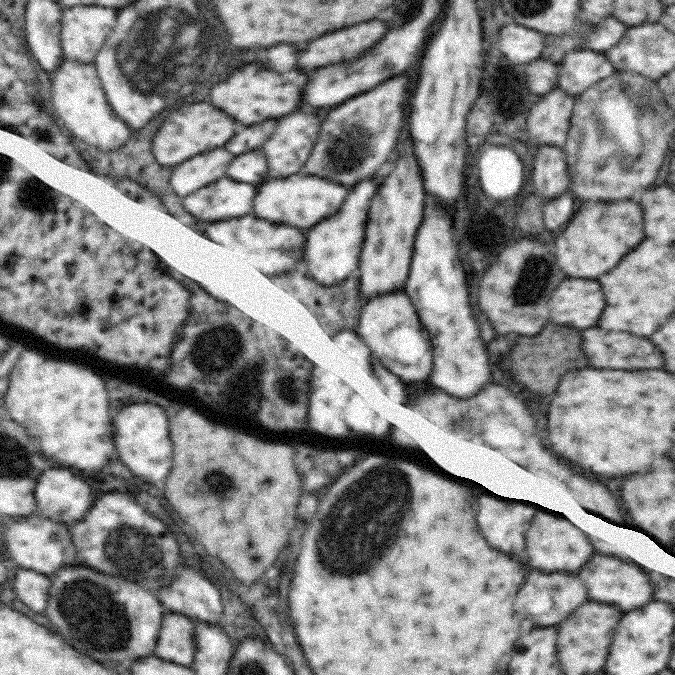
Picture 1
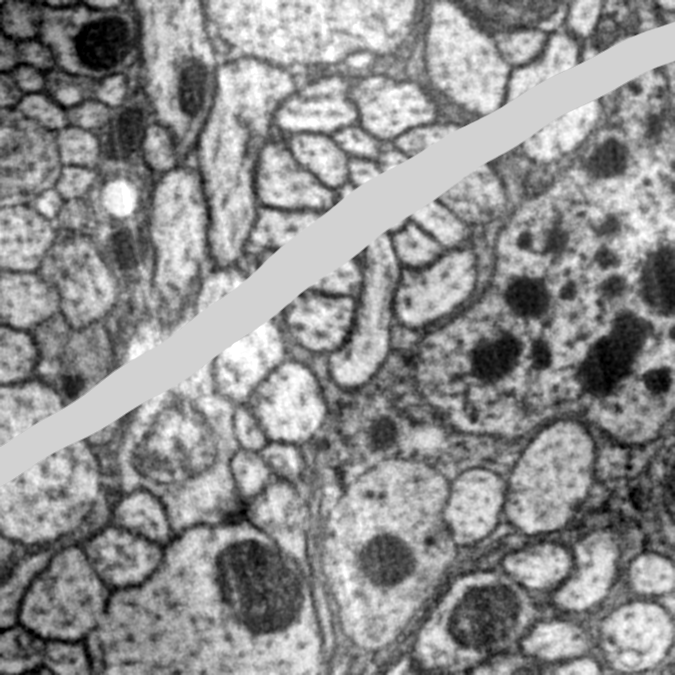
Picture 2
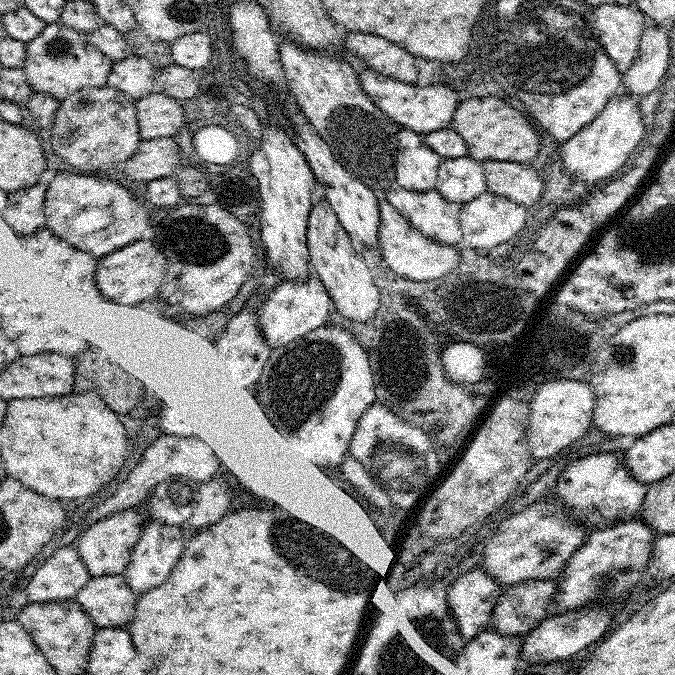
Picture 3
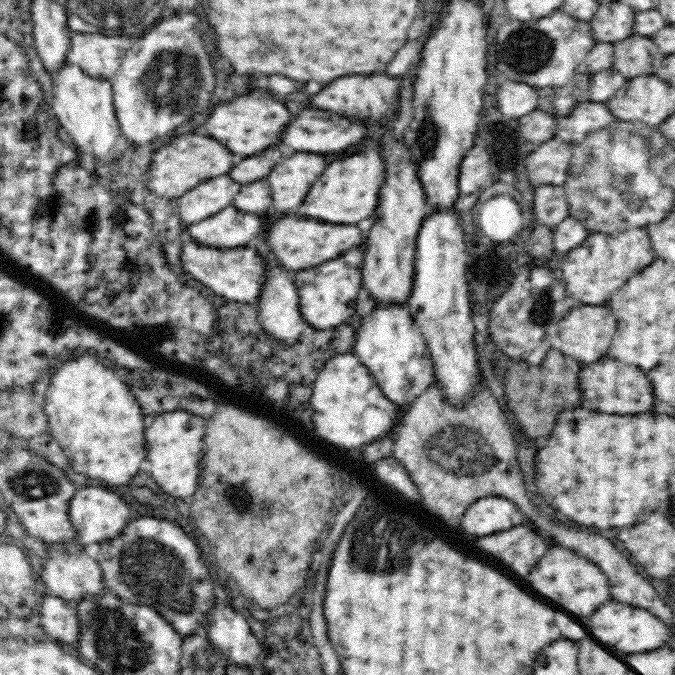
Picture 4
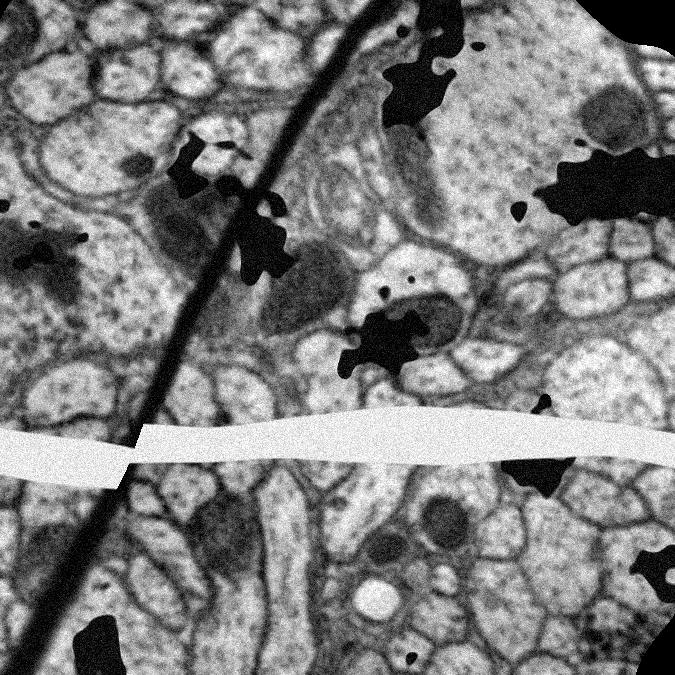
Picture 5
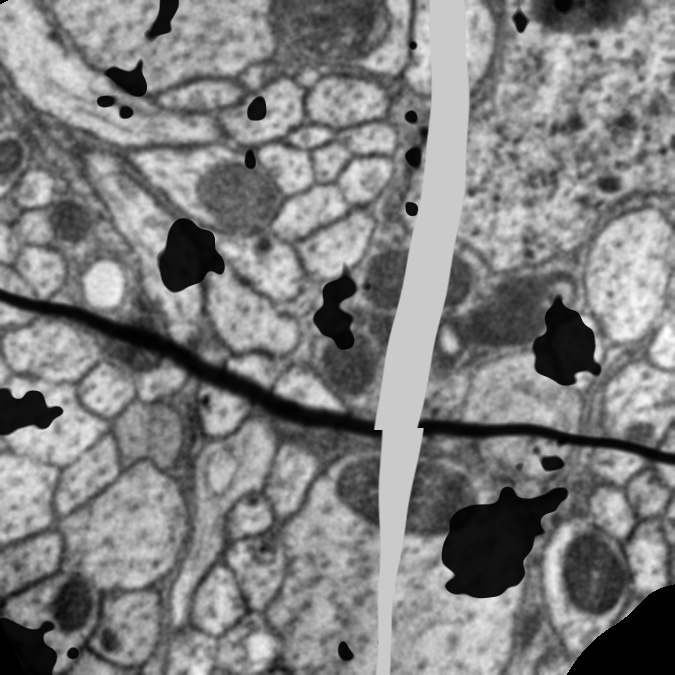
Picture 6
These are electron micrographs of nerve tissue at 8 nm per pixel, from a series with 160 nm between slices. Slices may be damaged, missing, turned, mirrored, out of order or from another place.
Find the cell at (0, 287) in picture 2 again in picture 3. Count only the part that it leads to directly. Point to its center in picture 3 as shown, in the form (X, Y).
(127, 272)

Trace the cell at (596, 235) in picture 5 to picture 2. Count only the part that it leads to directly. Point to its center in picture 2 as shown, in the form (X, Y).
(117, 558)

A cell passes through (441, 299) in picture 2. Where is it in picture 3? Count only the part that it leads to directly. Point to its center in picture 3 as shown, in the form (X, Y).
(407, 254)

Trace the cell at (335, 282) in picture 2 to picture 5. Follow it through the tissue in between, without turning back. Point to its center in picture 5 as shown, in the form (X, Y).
(188, 396)

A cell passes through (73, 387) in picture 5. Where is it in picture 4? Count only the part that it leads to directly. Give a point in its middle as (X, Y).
(85, 105)

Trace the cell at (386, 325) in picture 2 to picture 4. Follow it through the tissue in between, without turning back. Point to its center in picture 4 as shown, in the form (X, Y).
(280, 312)

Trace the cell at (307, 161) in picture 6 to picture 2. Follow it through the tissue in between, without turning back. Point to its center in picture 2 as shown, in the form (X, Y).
(317, 152)

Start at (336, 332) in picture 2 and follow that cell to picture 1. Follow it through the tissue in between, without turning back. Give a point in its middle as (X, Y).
(333, 249)

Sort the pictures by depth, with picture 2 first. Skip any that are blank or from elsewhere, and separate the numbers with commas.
2, 4, 1, 6, 3, 5

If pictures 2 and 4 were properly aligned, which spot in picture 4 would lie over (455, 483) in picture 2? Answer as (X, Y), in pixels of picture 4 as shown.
(208, 423)

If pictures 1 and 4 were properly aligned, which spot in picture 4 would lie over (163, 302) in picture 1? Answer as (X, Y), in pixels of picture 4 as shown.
(180, 306)

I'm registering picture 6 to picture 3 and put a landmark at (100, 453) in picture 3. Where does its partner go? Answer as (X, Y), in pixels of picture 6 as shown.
(165, 519)

